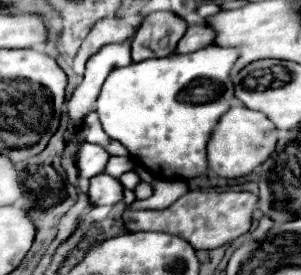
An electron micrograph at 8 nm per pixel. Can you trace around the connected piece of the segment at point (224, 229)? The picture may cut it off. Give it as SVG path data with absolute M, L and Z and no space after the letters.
M188 190L172 206L164 210L134 210L126 208L124 224L128 232L138 230L156 230L180 236L192 244L194 250L214 250L218 246L230 244L238 236L246 234L252 224L252 210L258 202L258 196L250 192L206 192L206 190Z

